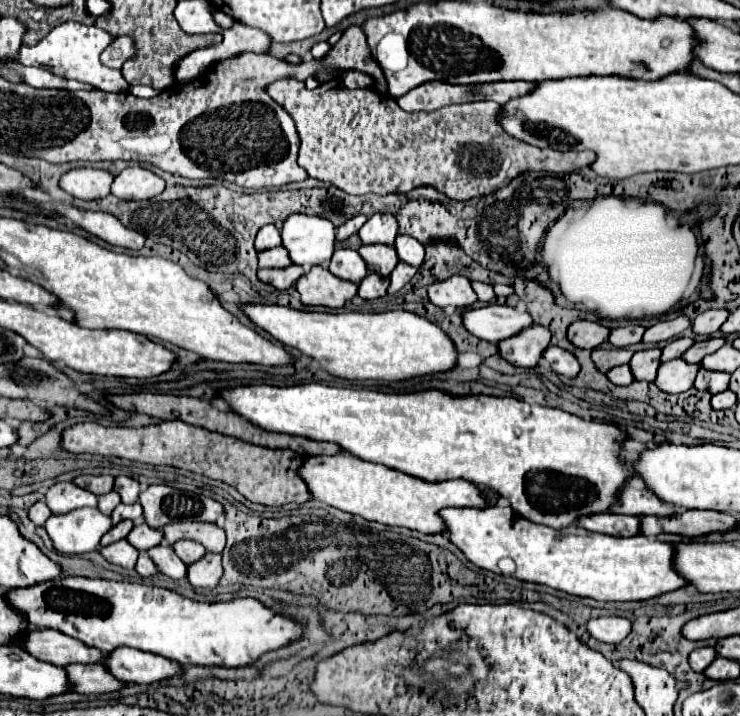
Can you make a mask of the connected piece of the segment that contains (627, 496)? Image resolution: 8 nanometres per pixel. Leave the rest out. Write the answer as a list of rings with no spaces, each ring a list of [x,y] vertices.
[[[630,479],[624,483],[624,489],[620,491],[616,503],[612,503],[610,511],[624,513],[624,515],[676,515],[680,509],[674,505],[668,505],[660,501],[656,495],[650,493],[650,489],[644,489],[642,481]]]

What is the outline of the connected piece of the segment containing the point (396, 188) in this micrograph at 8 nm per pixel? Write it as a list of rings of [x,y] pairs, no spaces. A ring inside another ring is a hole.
[[[284,77],[266,87],[266,93],[282,105],[288,115],[296,123],[296,131],[300,135],[300,155],[298,165],[308,171],[310,177],[326,181],[348,195],[388,195],[388,193],[408,193],[414,187],[430,185],[450,199],[464,201],[472,197],[482,197],[504,187],[510,179],[524,171],[548,171],[548,173],[570,173],[582,167],[588,167],[594,161],[592,151],[552,151],[532,147],[528,143],[516,141],[502,131],[502,127],[494,121],[498,103],[492,101],[476,101],[462,105],[448,105],[440,111],[418,111],[408,113],[396,107],[396,101],[376,91],[374,87],[364,89],[348,89],[342,81],[334,79],[318,85],[314,91],[308,91],[306,85],[294,77]]]

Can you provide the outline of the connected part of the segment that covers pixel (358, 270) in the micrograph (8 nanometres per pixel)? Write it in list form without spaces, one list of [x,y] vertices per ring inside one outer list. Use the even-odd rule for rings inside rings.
[[[338,249],[338,251],[334,251],[332,261],[330,261],[330,273],[340,279],[346,279],[346,281],[360,283],[366,277],[368,269],[366,269],[364,259],[358,255],[358,251]]]

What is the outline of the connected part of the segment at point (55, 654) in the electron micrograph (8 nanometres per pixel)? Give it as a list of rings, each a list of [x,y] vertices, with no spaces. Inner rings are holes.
[[[36,629],[28,639],[24,639],[22,645],[10,643],[12,647],[26,649],[28,655],[36,655],[36,659],[52,661],[56,665],[68,665],[68,663],[98,663],[106,653],[100,649],[90,649],[84,643],[54,631],[54,629]]]

